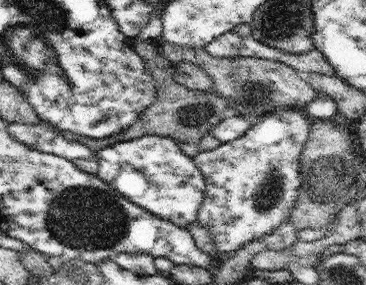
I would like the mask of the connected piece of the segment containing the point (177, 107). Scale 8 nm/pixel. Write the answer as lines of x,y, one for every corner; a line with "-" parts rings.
139,39
132,47
143,59
143,62
146,64
146,69
149,70
154,78
155,88
157,89
155,100
144,110
144,113
141,113
138,119
120,135
99,139
75,133
69,134
69,131
65,131
63,136
69,138
69,140
76,140
83,144
87,142
86,145
97,152
119,141
125,142
133,140
134,138
141,138
145,135
161,135
172,138
180,146
180,149
193,159
199,152
199,142
201,142
201,138
203,138
205,134
211,133
213,128
230,114
227,99
219,96
213,89
211,91
197,91
179,84
174,79
174,64
162,55
156,41

